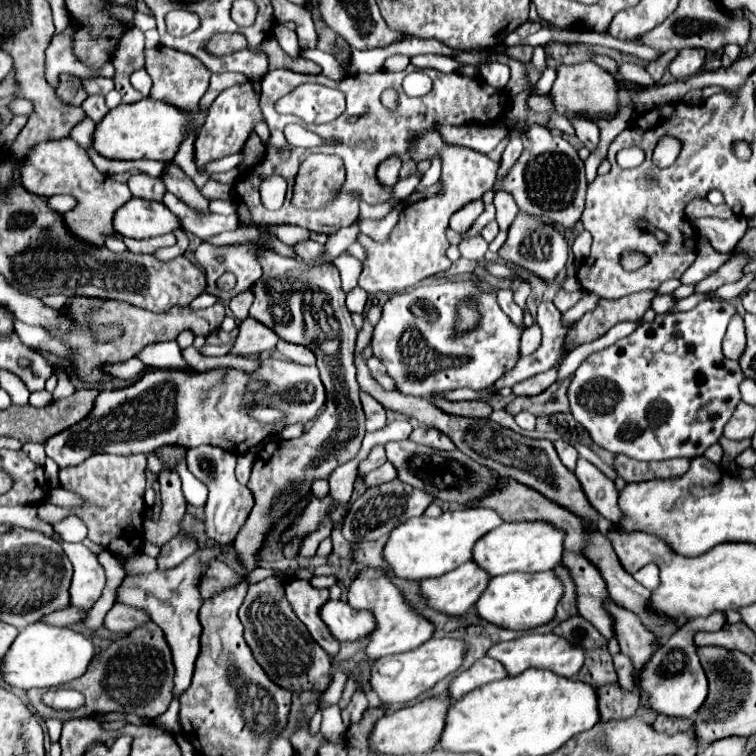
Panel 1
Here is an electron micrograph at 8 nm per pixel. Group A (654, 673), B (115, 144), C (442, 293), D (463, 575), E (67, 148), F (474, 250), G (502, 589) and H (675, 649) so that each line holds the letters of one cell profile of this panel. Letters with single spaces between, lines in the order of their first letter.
A H
B
C
D
E
F
G

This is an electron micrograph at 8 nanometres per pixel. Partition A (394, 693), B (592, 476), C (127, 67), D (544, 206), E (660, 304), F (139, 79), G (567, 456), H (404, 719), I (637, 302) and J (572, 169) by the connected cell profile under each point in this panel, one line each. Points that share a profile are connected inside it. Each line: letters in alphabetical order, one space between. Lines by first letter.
A
B
C
D J
E
F
G
H
I

